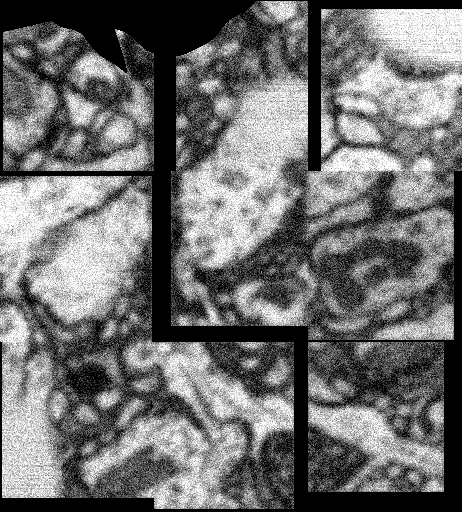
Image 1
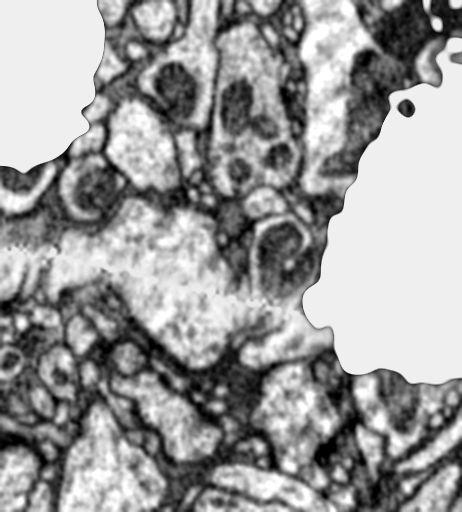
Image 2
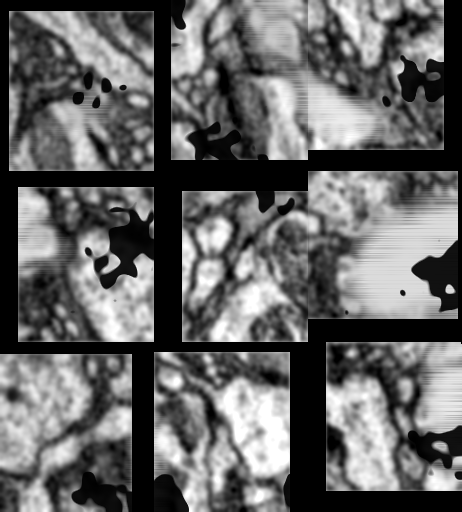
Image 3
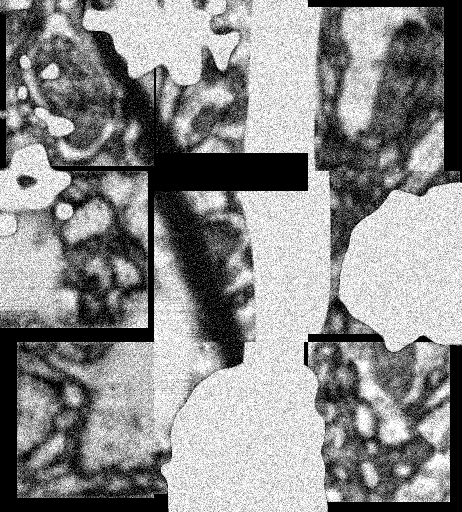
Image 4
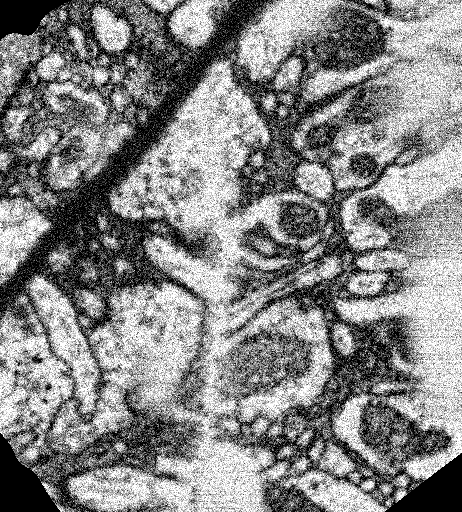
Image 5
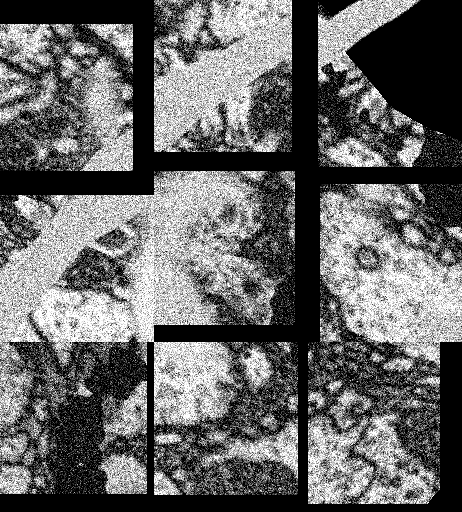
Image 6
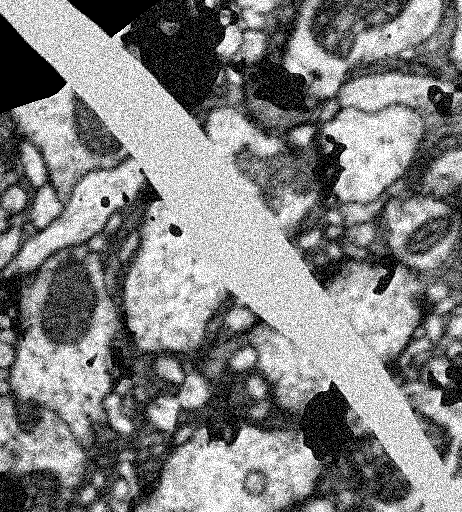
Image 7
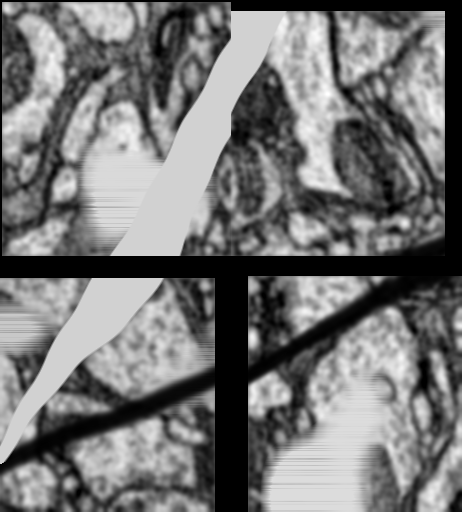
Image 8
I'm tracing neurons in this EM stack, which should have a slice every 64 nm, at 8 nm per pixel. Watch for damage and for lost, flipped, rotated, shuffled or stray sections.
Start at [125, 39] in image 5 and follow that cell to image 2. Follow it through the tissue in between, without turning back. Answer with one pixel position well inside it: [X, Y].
[0, 270]

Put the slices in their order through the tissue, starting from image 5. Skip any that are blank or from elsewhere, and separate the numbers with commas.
5, 2, 4, 1, 3, 8, 7, 6

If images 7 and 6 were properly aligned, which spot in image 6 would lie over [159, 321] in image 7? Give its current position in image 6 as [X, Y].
[210, 377]

